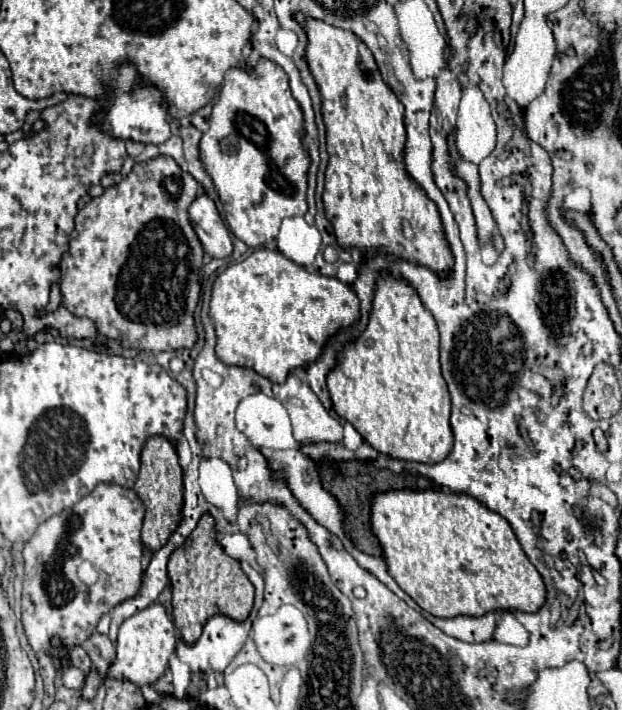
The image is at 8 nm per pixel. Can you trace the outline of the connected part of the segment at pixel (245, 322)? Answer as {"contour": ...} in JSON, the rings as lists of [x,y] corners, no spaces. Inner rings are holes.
{"contour":[[[256,249],[244,261],[232,263],[212,285],[210,321],[216,331],[216,357],[226,365],[252,367],[274,383],[284,383],[294,367],[304,367],[308,359],[320,355],[326,339],[342,327],[350,327],[360,317],[360,303],[350,285],[336,277],[326,277],[300,267],[274,249]]]}

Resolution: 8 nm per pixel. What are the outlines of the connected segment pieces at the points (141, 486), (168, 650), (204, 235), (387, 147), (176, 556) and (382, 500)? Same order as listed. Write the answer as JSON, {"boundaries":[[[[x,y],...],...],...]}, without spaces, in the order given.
{"boundaries":[[[[154,435],[154,437],[146,439],[140,461],[142,461],[142,467],[140,467],[140,475],[134,483],[134,491],[144,501],[144,507],[146,507],[142,541],[152,551],[158,551],[166,543],[168,535],[172,535],[172,531],[180,525],[180,507],[184,503],[184,499],[182,499],[182,495],[184,495],[182,467],[178,463],[176,449],[162,435]]],[[[160,603],[148,605],[144,611],[132,615],[120,625],[116,641],[116,659],[112,663],[112,677],[126,679],[136,685],[156,681],[168,669],[168,657],[176,647],[174,623]]],[[[202,193],[192,201],[188,213],[190,213],[190,223],[198,235],[204,251],[214,259],[230,257],[230,253],[232,253],[230,233],[222,221],[214,201],[206,193]]],[[[296,13],[294,19],[306,31],[308,45],[304,59],[322,99],[320,113],[326,125],[326,149],[330,155],[322,201],[326,207],[326,217],[334,227],[338,245],[344,249],[354,245],[362,251],[384,249],[394,257],[412,259],[412,263],[424,263],[434,271],[448,271],[448,267],[452,267],[452,253],[448,251],[448,243],[444,239],[440,213],[436,205],[424,195],[424,191],[420,191],[420,187],[416,187],[416,183],[412,183],[412,179],[408,179],[408,173],[404,171],[404,105],[384,83],[368,47],[352,31],[332,27],[302,13]]],[[[204,515],[186,545],[176,549],[168,559],[168,577],[172,585],[174,623],[186,645],[192,645],[202,635],[202,627],[214,615],[226,615],[234,621],[244,621],[252,609],[254,587],[240,569],[240,563],[228,557],[216,541],[214,519]]],[[[384,491],[370,503],[370,527],[384,551],[384,561],[392,579],[428,613],[436,617],[484,615],[488,611],[538,611],[546,591],[540,573],[524,555],[510,523],[486,509],[470,495],[452,491]]]]}

